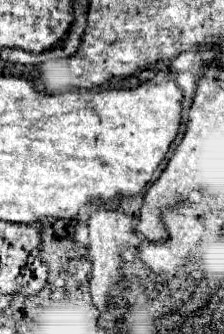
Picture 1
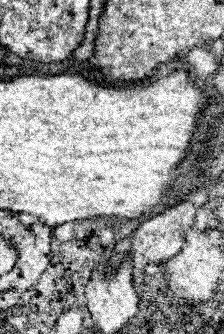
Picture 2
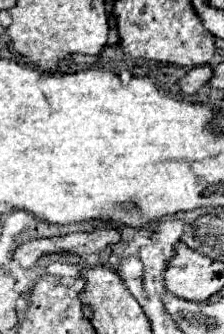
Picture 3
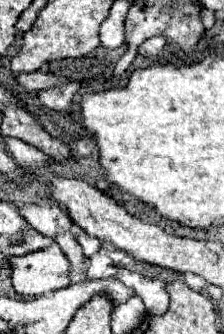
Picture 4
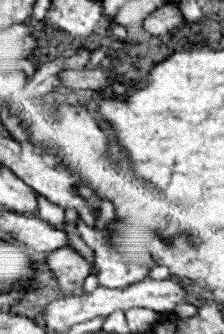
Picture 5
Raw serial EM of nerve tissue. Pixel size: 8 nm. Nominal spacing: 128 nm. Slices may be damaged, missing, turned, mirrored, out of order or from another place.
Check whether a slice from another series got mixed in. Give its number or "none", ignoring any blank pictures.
none

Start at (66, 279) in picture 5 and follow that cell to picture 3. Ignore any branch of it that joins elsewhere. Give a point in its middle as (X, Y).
(192, 277)

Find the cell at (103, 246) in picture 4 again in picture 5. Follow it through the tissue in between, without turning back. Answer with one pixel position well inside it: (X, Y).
(108, 215)

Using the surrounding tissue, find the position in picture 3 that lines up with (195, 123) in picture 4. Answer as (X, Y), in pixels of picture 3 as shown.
(28, 123)

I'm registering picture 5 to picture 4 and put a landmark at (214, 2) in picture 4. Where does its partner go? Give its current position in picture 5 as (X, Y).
(210, 0)

